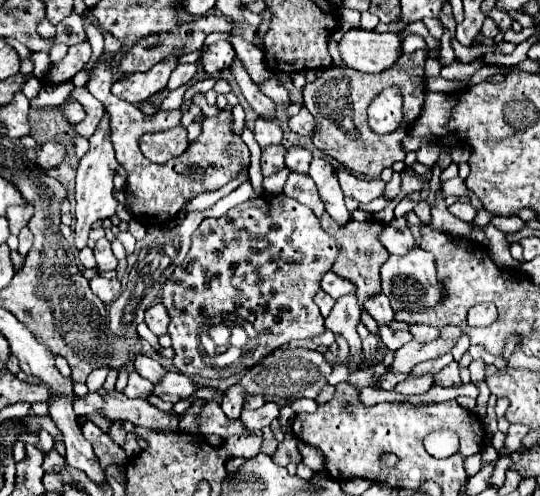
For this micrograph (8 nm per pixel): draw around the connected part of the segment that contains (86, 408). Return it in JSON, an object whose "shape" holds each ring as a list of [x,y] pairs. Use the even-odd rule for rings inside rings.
{"shape":[[[97,390],[89,392],[85,398],[75,396],[73,404],[79,416],[93,414],[95,410],[103,410],[105,416],[113,420],[129,420],[131,424],[155,432],[177,432],[181,416],[175,412],[163,412],[147,400],[131,400],[123,392],[117,390]]]}

